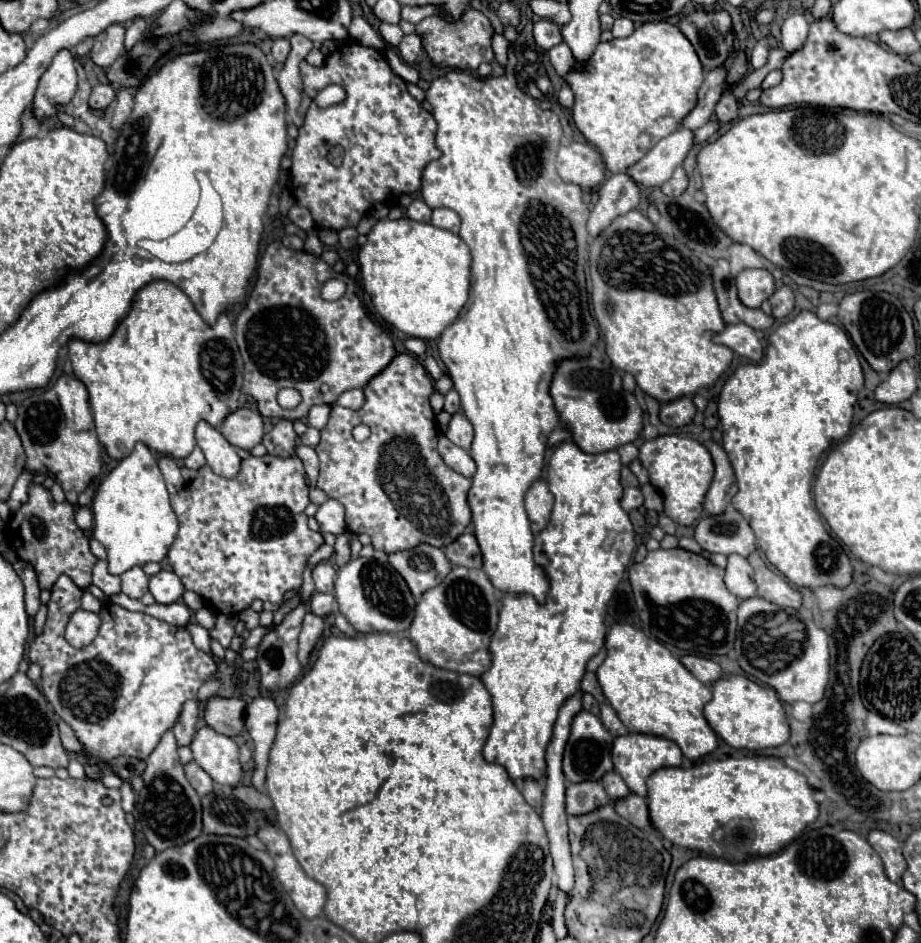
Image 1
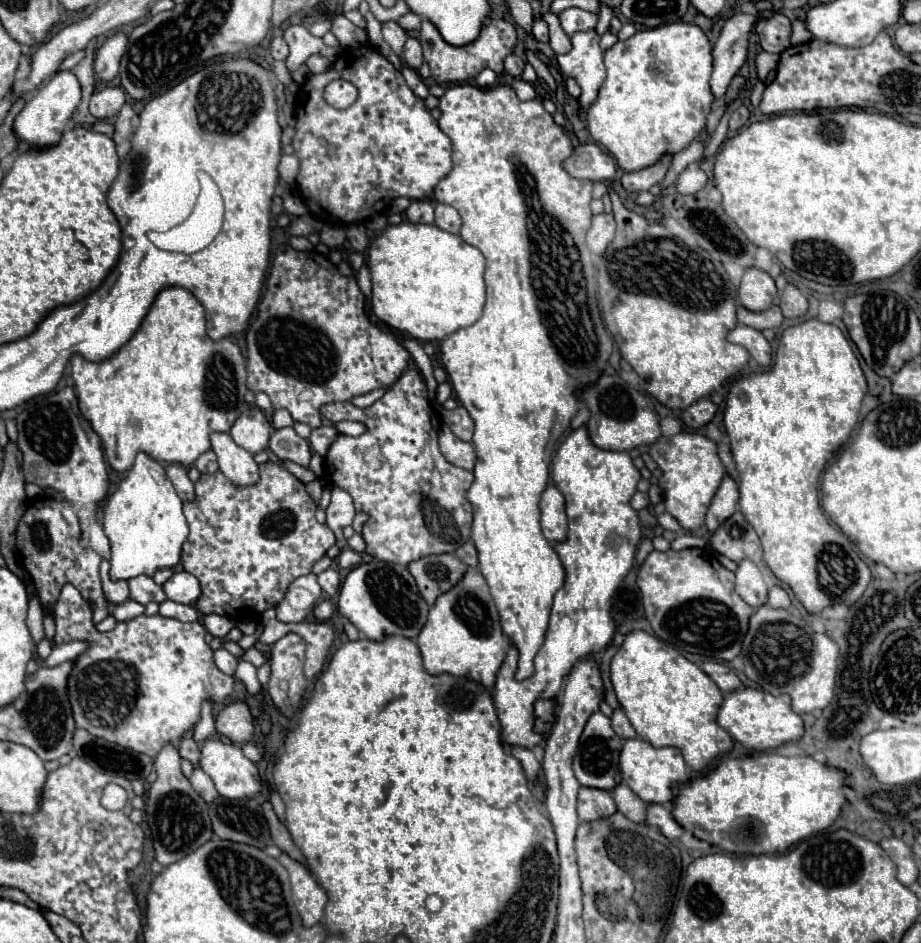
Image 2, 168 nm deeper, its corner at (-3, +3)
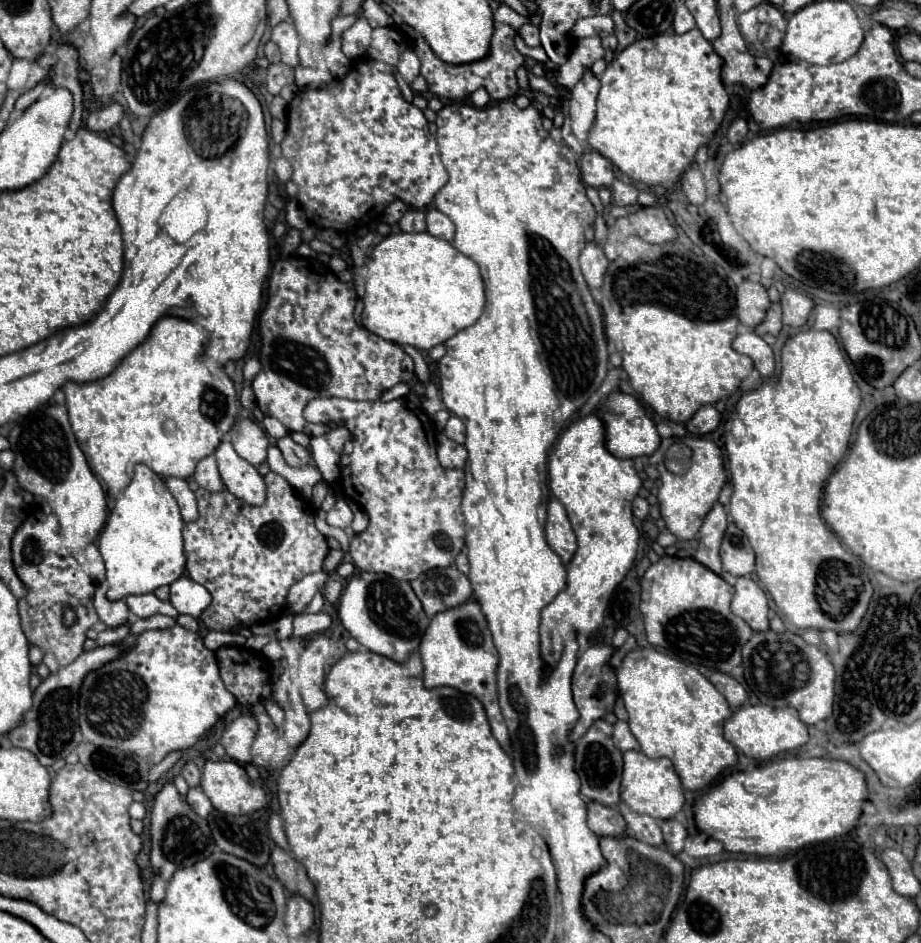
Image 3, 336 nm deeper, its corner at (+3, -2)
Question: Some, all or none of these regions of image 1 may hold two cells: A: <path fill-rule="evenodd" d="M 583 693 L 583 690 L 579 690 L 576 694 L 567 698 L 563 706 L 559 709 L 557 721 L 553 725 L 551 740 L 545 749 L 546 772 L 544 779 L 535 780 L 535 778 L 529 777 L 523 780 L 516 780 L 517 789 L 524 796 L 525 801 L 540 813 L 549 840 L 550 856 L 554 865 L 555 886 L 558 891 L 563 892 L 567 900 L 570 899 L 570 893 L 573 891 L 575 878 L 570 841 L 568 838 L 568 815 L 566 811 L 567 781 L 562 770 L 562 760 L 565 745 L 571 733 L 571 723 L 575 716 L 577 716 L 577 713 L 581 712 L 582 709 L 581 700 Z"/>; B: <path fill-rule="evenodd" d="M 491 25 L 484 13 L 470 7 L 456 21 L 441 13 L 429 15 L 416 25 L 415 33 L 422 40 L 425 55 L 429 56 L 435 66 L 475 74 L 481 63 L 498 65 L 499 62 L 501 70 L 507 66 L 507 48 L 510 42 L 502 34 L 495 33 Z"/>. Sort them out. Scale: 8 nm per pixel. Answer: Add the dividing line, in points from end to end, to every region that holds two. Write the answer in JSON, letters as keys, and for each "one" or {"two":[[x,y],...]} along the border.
{"A":{"two":[[543,780],[543,795],[539,811]]},"B":{"two":[[495,33],[491,40],[495,63]]}}

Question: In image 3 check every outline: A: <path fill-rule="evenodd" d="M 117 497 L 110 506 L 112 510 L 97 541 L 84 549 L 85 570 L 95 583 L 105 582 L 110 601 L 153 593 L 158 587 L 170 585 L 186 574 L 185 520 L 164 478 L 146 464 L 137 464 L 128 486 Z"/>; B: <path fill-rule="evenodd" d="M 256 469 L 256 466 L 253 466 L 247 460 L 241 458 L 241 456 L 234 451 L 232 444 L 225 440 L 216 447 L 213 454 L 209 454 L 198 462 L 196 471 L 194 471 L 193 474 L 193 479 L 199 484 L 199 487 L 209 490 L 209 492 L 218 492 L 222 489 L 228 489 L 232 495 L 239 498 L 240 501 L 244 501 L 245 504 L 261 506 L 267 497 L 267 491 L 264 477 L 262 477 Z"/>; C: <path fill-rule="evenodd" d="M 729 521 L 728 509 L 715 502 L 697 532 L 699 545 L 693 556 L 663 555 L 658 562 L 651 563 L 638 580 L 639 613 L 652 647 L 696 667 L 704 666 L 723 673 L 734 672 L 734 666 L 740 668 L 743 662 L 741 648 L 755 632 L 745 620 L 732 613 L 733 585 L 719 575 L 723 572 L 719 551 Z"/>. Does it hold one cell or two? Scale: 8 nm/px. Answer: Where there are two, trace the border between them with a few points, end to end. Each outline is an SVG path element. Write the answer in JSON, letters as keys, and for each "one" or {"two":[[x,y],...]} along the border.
{"A":{"two":[[96,542],[104,563],[104,580]]},"B":{"two":[[213,454],[219,477],[225,488]]},"C":{"two":[[692,557],[705,565],[718,575]]}}

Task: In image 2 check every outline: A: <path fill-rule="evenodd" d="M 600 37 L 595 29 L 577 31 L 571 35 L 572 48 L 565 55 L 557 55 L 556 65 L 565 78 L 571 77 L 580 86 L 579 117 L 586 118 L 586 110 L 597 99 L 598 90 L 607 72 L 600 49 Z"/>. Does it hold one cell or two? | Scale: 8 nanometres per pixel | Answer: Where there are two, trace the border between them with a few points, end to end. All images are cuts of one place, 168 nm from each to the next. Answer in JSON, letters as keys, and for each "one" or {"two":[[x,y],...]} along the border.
{"A":"one"}

